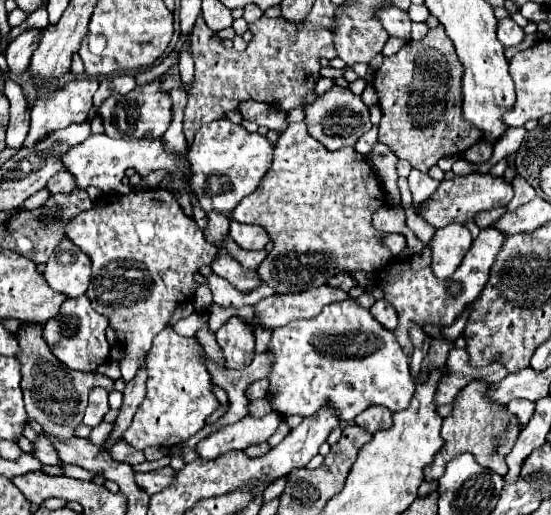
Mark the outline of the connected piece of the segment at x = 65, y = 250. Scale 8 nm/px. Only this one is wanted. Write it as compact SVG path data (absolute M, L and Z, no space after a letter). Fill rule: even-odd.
M65 238L49 256L43 276L53 290L71 298L83 296L91 284L91 258Z

